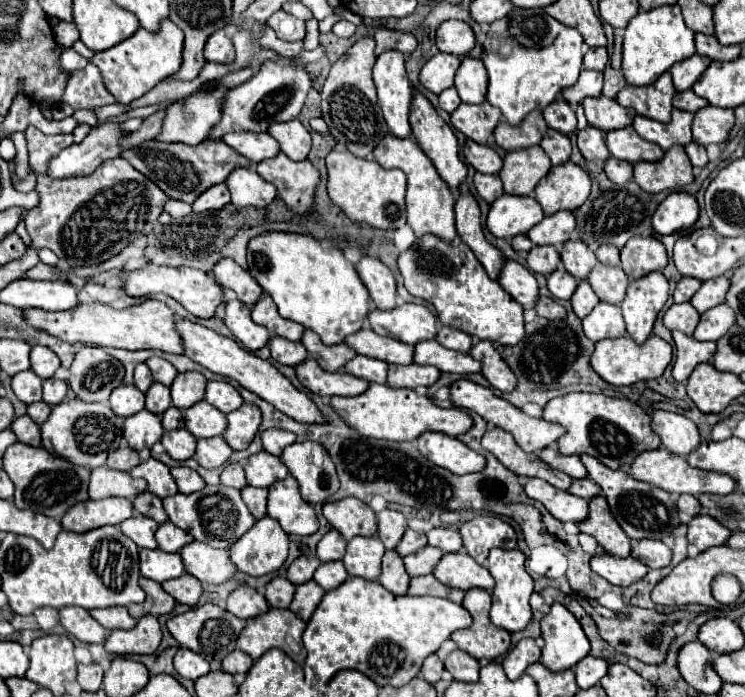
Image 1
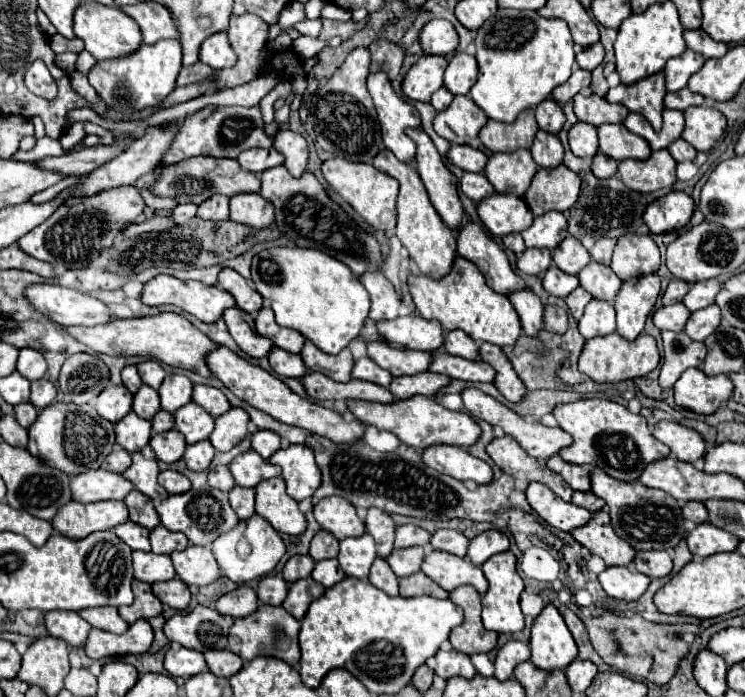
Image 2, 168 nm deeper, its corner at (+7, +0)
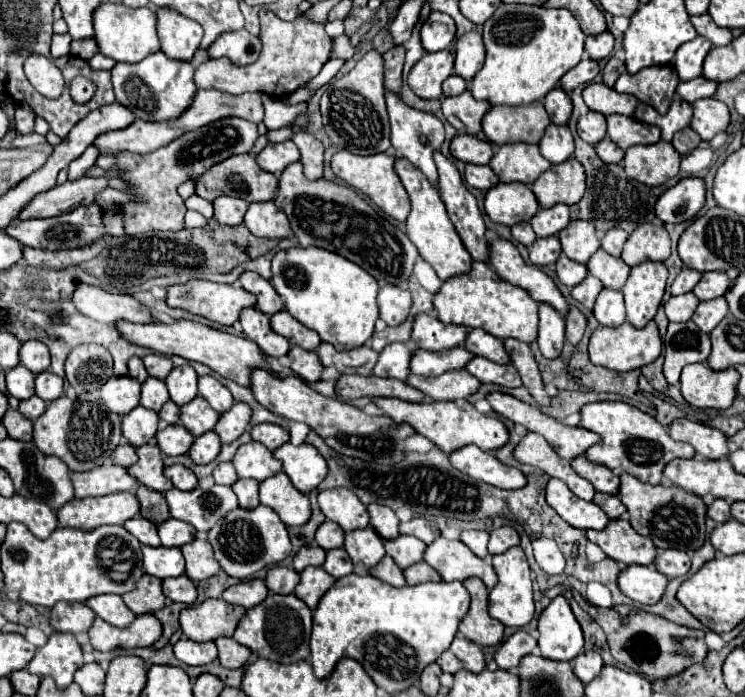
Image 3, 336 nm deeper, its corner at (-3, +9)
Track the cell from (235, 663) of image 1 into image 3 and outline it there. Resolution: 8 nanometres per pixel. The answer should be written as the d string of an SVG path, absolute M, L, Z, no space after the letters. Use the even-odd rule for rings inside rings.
M217 638L215 644L219 648L219 662L225 668L243 668L251 656L251 650L233 638Z

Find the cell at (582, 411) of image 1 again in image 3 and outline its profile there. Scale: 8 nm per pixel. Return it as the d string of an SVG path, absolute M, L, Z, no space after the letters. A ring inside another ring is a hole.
M619 400L593 402L585 404L579 414L581 414L581 426L601 436L601 442L593 444L585 452L585 458L595 464L603 464L615 472L627 472L639 478L641 482L659 484L661 470L667 462L671 462L673 458L691 458L695 454L695 450L689 444L675 442L673 438L669 438L667 430L653 416L641 412L639 408L627 402Z

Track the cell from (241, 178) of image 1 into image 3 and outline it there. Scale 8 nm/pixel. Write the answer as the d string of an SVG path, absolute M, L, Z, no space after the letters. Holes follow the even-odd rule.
M273 202L249 204L245 214L245 226L259 238L283 238L291 234L287 214L275 208Z

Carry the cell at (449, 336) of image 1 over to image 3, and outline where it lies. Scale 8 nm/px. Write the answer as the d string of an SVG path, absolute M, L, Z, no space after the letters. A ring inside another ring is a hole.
M473 328L467 332L467 340L463 342L463 348L467 348L475 356L483 356L483 358L489 358L489 360L499 362L499 364L509 362L509 356L503 348L503 340L487 334L481 328Z

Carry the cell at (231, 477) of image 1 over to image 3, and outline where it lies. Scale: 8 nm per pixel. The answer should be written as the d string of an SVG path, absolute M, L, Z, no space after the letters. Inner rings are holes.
M219 462L219 464L215 466L215 470L213 470L213 478L215 478L217 484L233 486L239 476L237 476L237 472L235 472L233 462Z

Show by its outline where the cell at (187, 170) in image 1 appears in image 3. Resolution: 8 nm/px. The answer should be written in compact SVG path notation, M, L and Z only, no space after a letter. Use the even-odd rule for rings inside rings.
M237 154L237 156L223 160L221 164L213 164L207 172L203 172L203 176L195 180L195 194L199 194L201 198L209 202L213 202L221 194L243 198L247 202L265 202L265 200L273 200L277 182L279 182L277 176L261 170L251 154Z

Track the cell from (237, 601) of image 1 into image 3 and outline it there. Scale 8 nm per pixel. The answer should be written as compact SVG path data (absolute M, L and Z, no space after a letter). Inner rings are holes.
M249 580L249 582L239 582L235 586L229 586L223 592L223 600L227 600L229 604L237 604L243 608L253 608L259 602L263 602L263 598L267 596L267 586L263 580Z

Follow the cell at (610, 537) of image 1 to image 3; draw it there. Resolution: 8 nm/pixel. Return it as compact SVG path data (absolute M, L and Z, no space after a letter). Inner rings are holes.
M625 518L609 520L603 532L587 532L587 538L617 562L647 566L657 556L653 542L645 536L639 536Z

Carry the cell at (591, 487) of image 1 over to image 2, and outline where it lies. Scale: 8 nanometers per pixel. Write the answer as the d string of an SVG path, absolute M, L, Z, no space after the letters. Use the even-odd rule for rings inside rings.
M591 491L589 493L573 493L573 503L591 511L591 513L597 513L605 507L605 501L601 501L597 495L593 495Z

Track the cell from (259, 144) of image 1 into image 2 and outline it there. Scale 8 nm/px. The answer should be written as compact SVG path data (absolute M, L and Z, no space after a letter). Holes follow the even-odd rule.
M269 147L269 149L247 149L237 157L237 161L241 163L243 169L247 169L251 173L263 173L271 167L283 165L285 157L281 157L281 153L277 149Z

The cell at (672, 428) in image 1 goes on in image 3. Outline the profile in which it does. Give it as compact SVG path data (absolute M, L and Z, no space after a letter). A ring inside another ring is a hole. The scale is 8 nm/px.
M677 418L669 424L669 436L673 440L691 444L699 456L705 456L709 460L719 460L727 456L727 446L725 446L727 438L717 428Z

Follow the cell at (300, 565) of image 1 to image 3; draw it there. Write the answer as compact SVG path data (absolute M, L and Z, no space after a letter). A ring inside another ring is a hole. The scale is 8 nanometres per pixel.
M311 544L311 546L303 546L295 560L293 560L293 568L297 572L303 572L307 566L321 566L325 562L325 550L319 548L317 544Z

